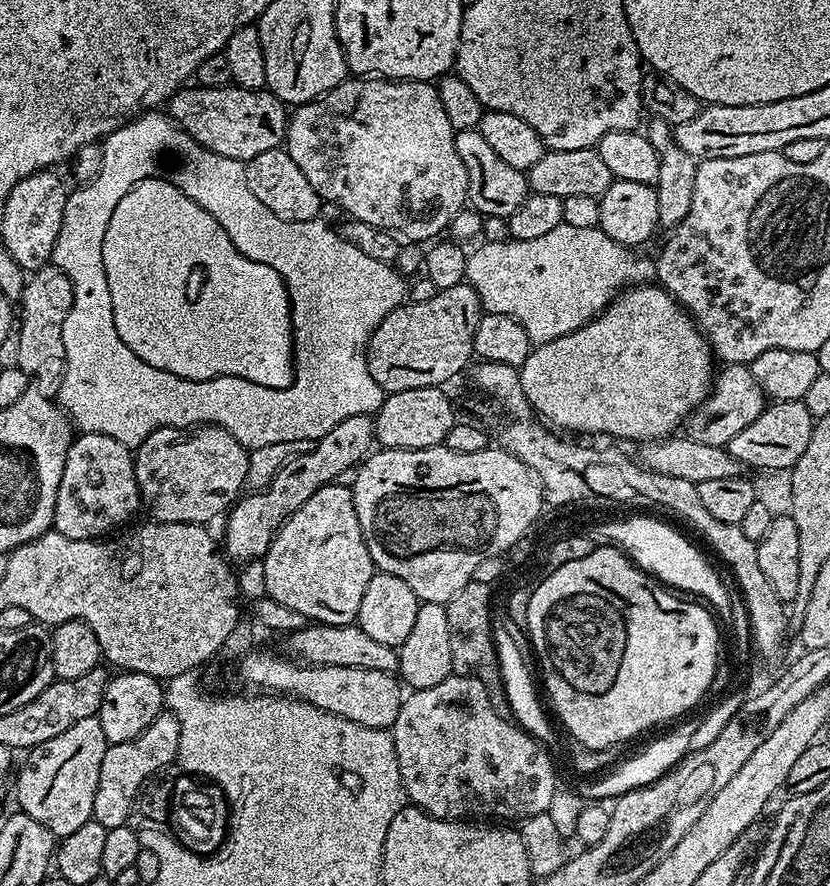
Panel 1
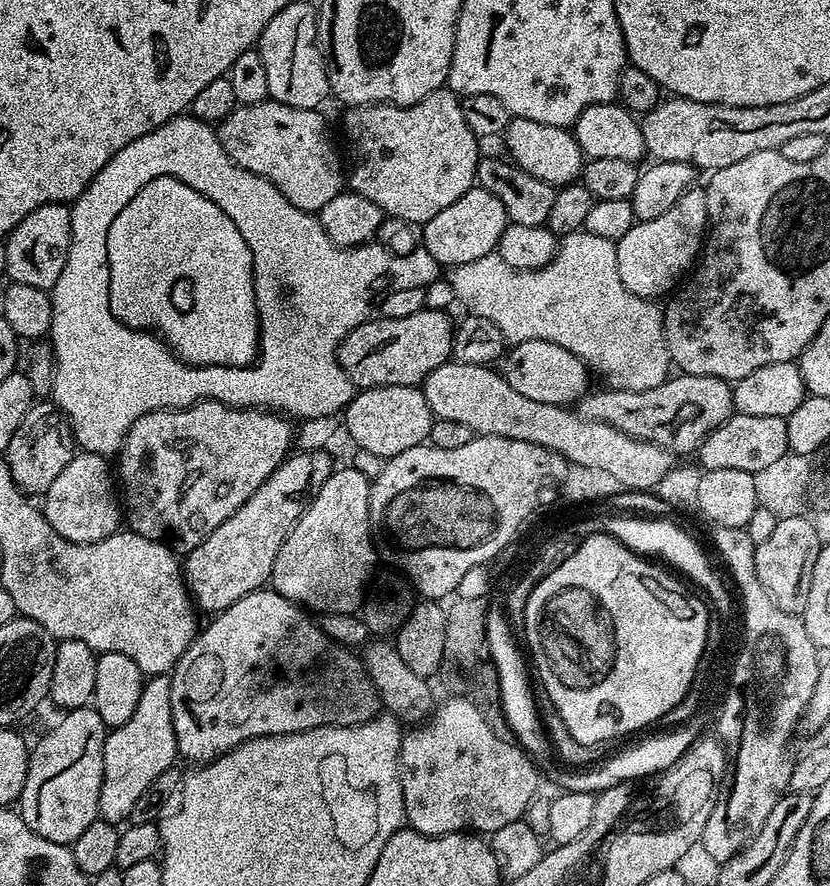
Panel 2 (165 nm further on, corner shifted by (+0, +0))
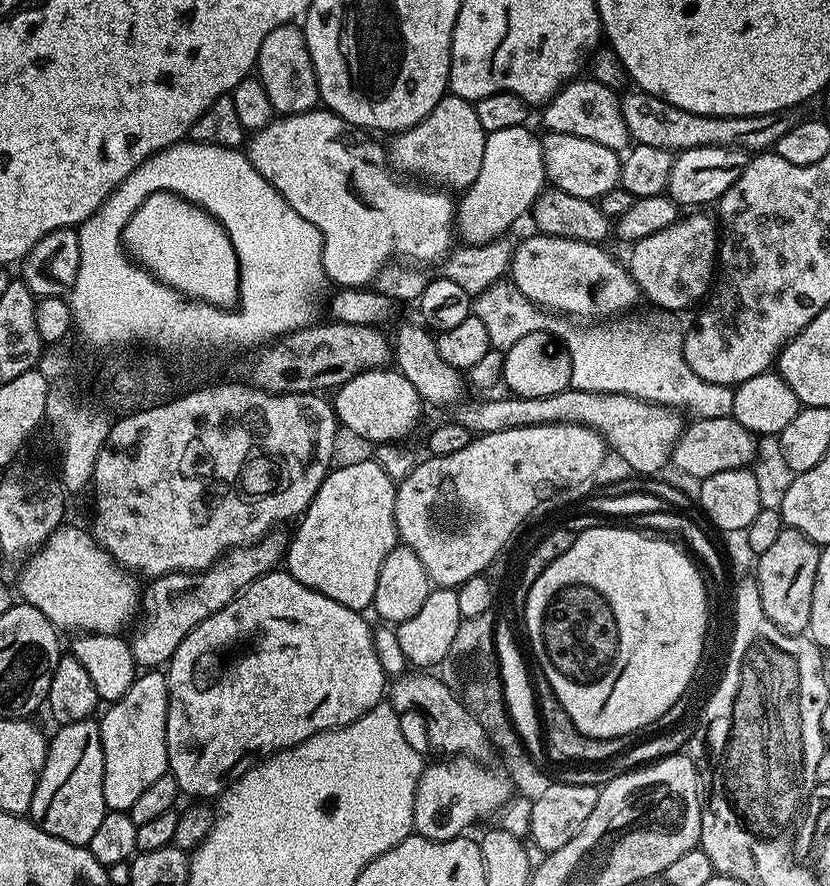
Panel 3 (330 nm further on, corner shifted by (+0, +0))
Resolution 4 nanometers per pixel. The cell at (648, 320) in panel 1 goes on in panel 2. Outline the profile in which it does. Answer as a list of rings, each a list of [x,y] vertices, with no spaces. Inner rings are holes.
[[[535,340],[517,344],[507,353],[503,364],[502,374],[508,379],[510,386],[514,386],[514,390],[518,390],[518,394],[523,394],[525,398],[534,398],[534,402],[572,406],[590,388],[588,367],[574,354],[570,354],[570,350],[554,346],[554,342]]]

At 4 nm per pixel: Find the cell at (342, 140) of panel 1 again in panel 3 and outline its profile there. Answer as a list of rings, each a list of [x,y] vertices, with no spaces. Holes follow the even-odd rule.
[[[445,94],[431,114],[422,118],[422,122],[395,137],[394,156],[416,172],[437,176],[459,190],[464,190],[474,182],[474,178],[478,178],[478,170],[482,170],[485,135],[482,122],[478,122],[475,103],[463,100],[460,96]]]

